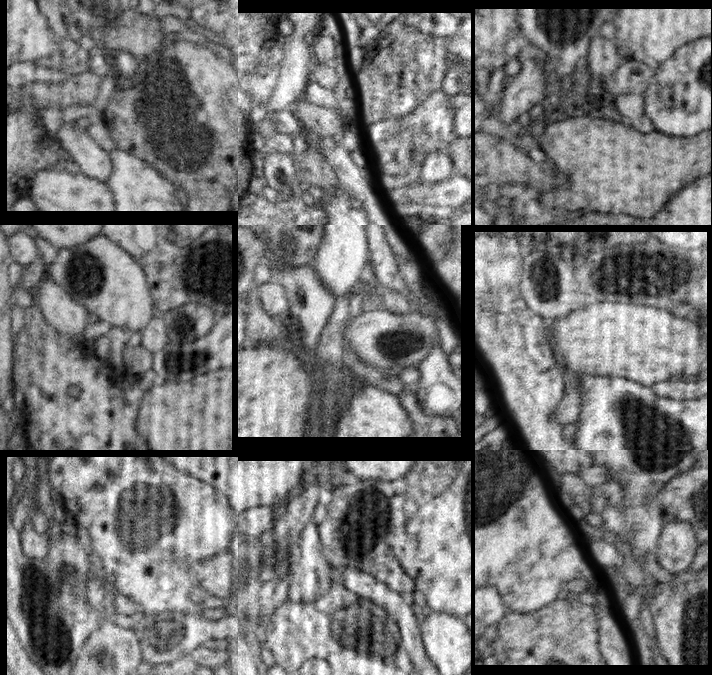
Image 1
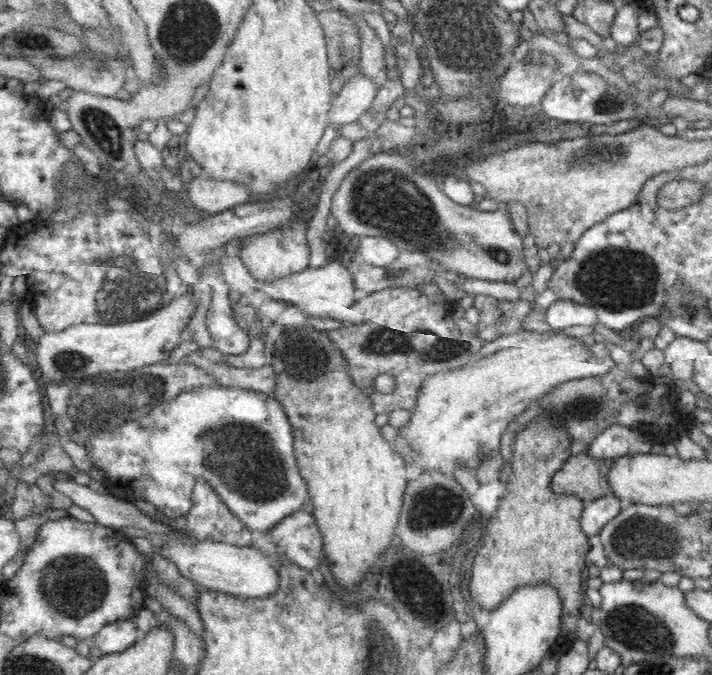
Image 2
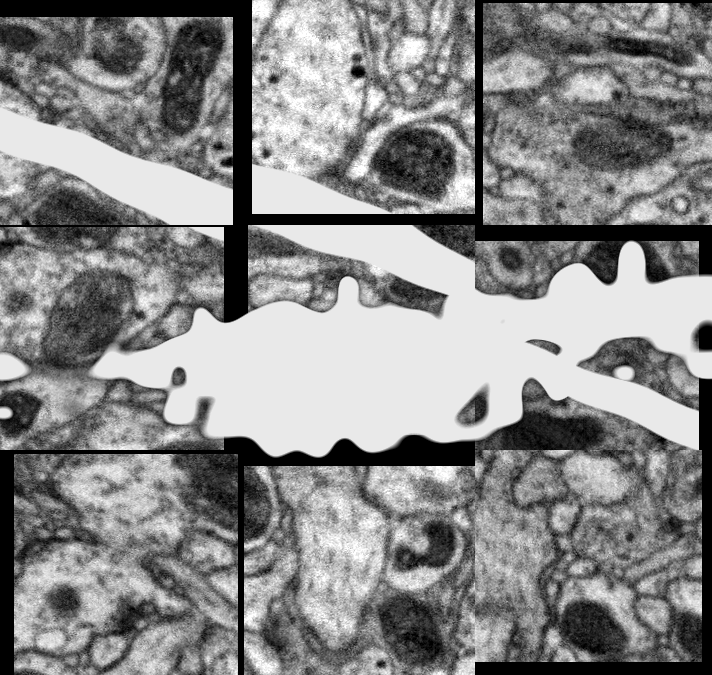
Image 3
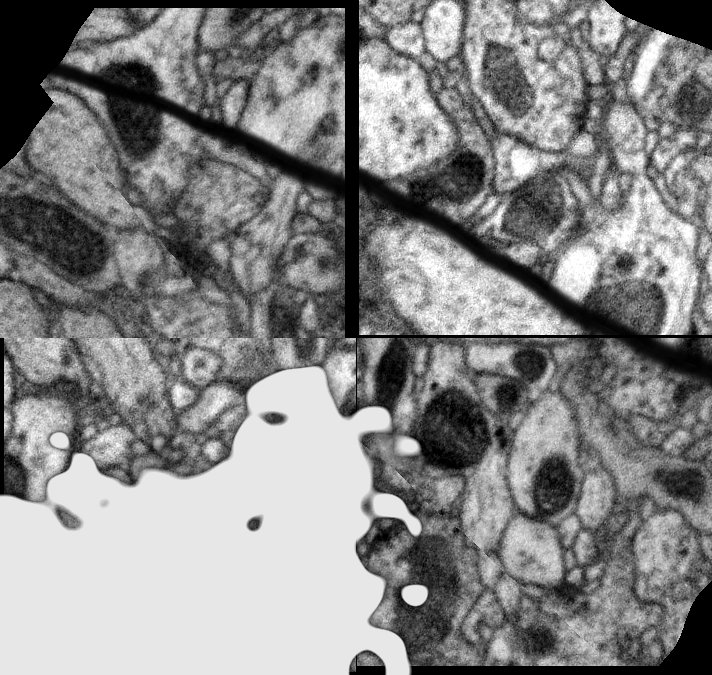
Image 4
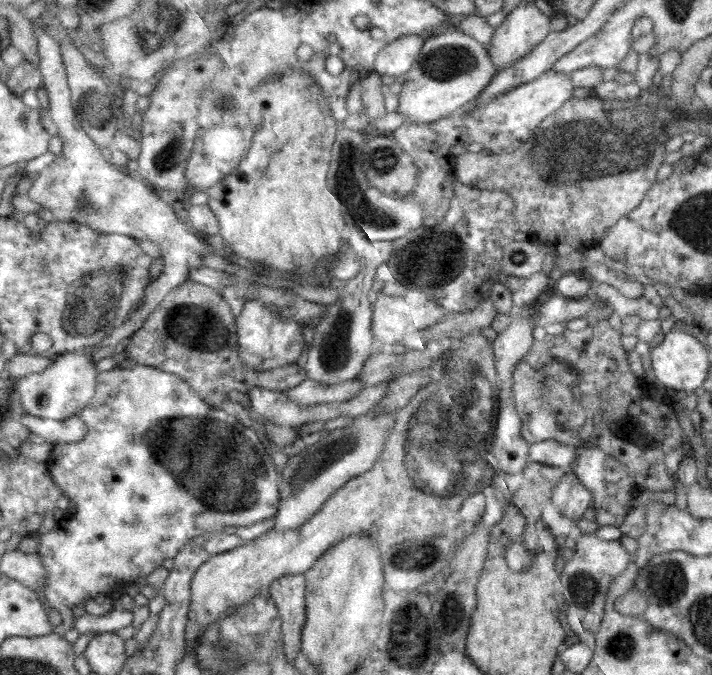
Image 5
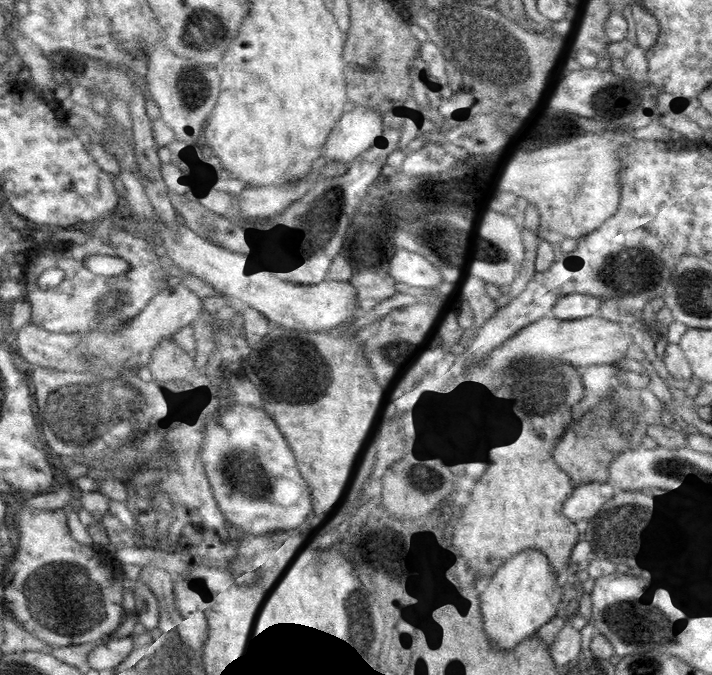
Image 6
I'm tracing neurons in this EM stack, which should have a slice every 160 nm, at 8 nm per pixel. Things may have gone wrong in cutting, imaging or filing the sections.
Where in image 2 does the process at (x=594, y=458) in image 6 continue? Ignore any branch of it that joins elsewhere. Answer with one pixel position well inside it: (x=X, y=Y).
(x=587, y=479)

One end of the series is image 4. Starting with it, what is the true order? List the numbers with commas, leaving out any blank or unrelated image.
4, 1, 5, 3, 2, 6

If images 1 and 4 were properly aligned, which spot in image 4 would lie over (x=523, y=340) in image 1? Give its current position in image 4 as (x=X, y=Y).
(x=175, y=224)

